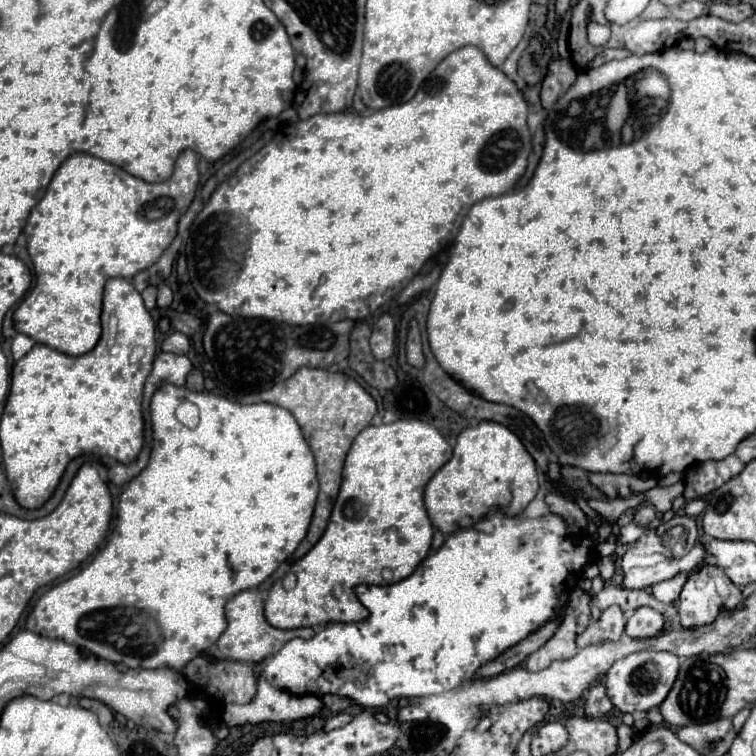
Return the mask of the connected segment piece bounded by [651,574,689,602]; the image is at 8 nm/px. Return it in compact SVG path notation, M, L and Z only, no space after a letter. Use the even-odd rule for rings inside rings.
M681 574L681 576L675 576L673 580L665 580L661 584L653 584L651 590L653 590L653 596L657 596L657 600L661 602L673 602L679 598L679 592L685 584L689 574Z

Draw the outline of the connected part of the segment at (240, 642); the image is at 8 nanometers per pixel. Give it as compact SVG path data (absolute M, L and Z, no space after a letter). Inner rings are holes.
M245 590L233 596L225 604L227 616L227 630L221 634L215 646L215 654L225 660L239 660L239 662L261 662L263 658L279 652L289 640L293 638L309 638L313 636L313 628L295 628L295 630L281 630L273 628L263 616L263 598L257 590Z

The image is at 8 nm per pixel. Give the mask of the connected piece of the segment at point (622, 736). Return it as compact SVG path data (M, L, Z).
M621 724L619 728L617 728L617 736L619 736L619 750L623 752L623 750L627 750L629 746L631 746L631 742L633 742L633 736L635 736L635 732L629 728L629 726L625 726L625 724Z

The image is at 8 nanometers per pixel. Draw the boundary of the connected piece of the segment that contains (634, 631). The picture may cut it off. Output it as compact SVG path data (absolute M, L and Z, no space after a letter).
M637 608L633 612L633 616L627 618L625 624L625 634L631 638L649 638L649 636L657 636L657 632L661 632L663 628L663 616L653 610L653 608Z

